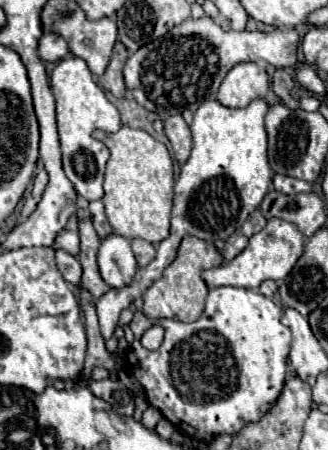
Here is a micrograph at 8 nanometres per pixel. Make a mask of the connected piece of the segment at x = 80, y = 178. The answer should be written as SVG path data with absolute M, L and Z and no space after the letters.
M73 55L61 59L53 69L51 91L57 101L57 127L63 151L63 171L81 197L85 197L87 201L97 201L103 197L103 171L109 159L109 149L101 141L93 139L93 131L101 129L115 133L117 129L121 129L119 111L105 97L103 89L93 83L87 63Z

